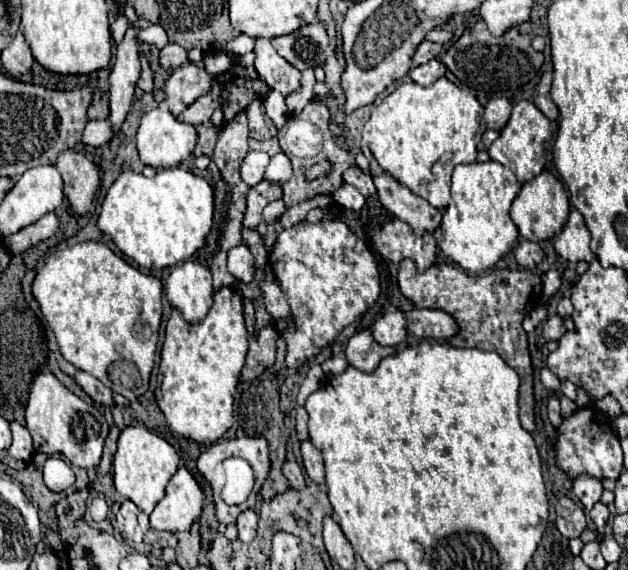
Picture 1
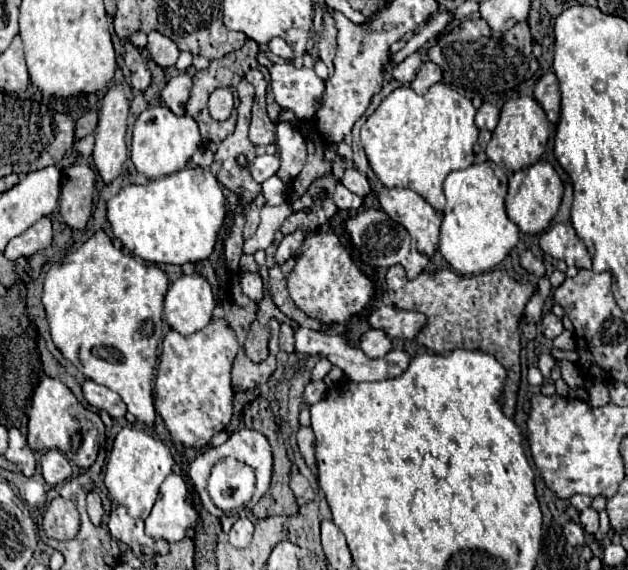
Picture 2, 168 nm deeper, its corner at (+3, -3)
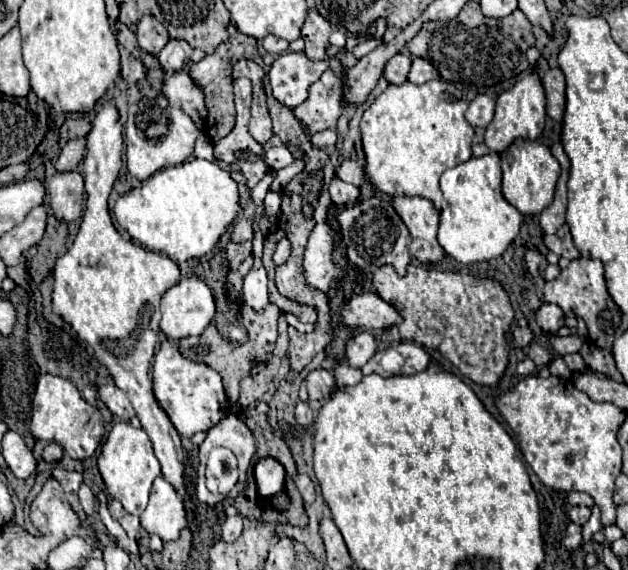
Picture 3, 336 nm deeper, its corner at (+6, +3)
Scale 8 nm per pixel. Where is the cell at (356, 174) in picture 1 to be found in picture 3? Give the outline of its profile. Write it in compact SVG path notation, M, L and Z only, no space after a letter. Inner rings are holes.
M346 159L346 161L342 161L342 165L338 167L336 177L340 177L340 179L346 181L346 183L352 183L352 185L360 187L362 181L364 181L364 169L362 169L356 161Z

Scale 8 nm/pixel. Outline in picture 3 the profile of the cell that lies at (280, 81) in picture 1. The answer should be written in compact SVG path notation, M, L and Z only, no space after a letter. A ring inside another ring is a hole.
M286 51L276 57L270 67L270 85L274 97L288 109L300 105L308 95L308 85L318 81L328 69L326 61L312 61L304 53Z

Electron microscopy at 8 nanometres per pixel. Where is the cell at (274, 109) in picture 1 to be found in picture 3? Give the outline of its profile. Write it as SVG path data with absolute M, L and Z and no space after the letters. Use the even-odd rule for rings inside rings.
M268 193L266 199L264 199L264 211L266 211L266 217L270 221L276 221L278 215L280 215L280 195L278 193Z

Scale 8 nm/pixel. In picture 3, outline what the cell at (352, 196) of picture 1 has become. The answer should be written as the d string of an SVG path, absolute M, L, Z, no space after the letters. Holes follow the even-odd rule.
M334 177L328 186L329 194L333 203L356 203L358 201L360 190L354 185L344 183L342 179Z

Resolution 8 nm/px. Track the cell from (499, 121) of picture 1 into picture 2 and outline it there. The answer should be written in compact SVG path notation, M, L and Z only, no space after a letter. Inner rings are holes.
M483 103L483 105L479 107L479 111L477 111L475 125L477 125L479 129L489 129L489 131L493 131L495 125L497 125L497 121L499 121L499 109L493 107L491 103Z

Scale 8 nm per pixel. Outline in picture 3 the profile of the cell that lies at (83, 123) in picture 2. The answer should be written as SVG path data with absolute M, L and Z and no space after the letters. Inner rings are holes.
M68 119L68 121L66 121L66 129L68 129L70 139L86 137L88 131L90 131L90 123L88 123L86 119Z

